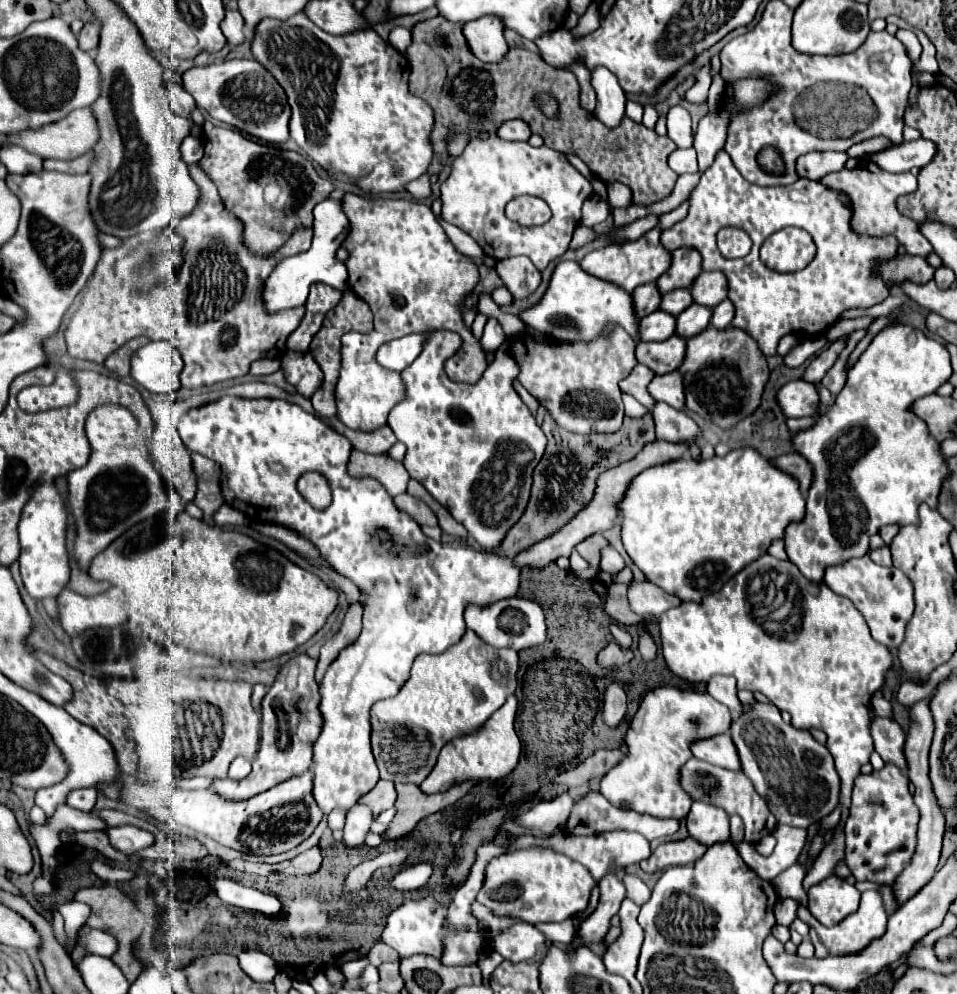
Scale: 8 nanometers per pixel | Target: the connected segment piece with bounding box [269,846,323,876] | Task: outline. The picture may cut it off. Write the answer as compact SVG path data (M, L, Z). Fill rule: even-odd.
M314 846L311 850L299 854L297 858L293 860L287 860L287 862L281 862L281 864L275 864L275 866L269 866L271 872L285 872L285 874L313 874L317 872L322 865L322 855L319 846Z

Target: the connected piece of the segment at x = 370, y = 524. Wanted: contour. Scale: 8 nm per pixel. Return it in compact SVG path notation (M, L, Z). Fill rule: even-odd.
M223 396L213 404L189 410L181 418L179 436L191 452L199 452L219 464L221 496L227 506L241 512L245 512L245 506L251 506L255 518L259 518L261 522L289 528L307 538L337 574L349 578L359 588L359 592L365 594L363 630L359 638L345 650L341 650L341 654L331 662L321 680L323 730L313 746L315 802L319 804L323 814L329 814L333 808L349 810L379 780L379 770L375 766L369 742L371 706L377 700L391 698L401 690L401 686L409 680L411 664L419 654L441 654L463 638L463 612L467 604L487 606L513 596L519 588L519 570L501 554L473 550L463 540L443 544L427 538L421 532L421 526L395 506L393 498L381 482L367 476L349 476L347 462L351 454L351 442L345 436L337 434L321 420L307 414L303 408L285 400L247 400ZM311 470L321 472L331 484L333 502L325 510L315 510L297 490L297 478ZM413 580L423 590L413 590Z

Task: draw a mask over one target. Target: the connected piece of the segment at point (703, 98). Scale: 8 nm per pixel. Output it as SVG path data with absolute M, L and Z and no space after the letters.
M705 66L697 74L694 86L685 93L685 96L697 96L697 104L705 104L707 102L707 94L709 94L709 86L711 86L709 66Z

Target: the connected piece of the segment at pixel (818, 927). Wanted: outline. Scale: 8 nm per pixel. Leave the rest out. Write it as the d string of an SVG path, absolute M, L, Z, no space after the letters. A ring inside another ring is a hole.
M869 890L869 892L863 892L861 894L861 906L859 910L845 918L843 922L839 922L837 926L833 928L825 928L823 924L819 924L814 916L809 914L809 910L800 903L799 905L799 918L808 924L809 936L811 936L811 942L815 946L815 958L827 958L828 956L851 956L851 954L857 954L861 952L863 948L867 948L873 940L881 938L885 934L885 926L887 926L887 914L883 910L883 904L881 904L881 898L879 898L879 892L875 890Z

